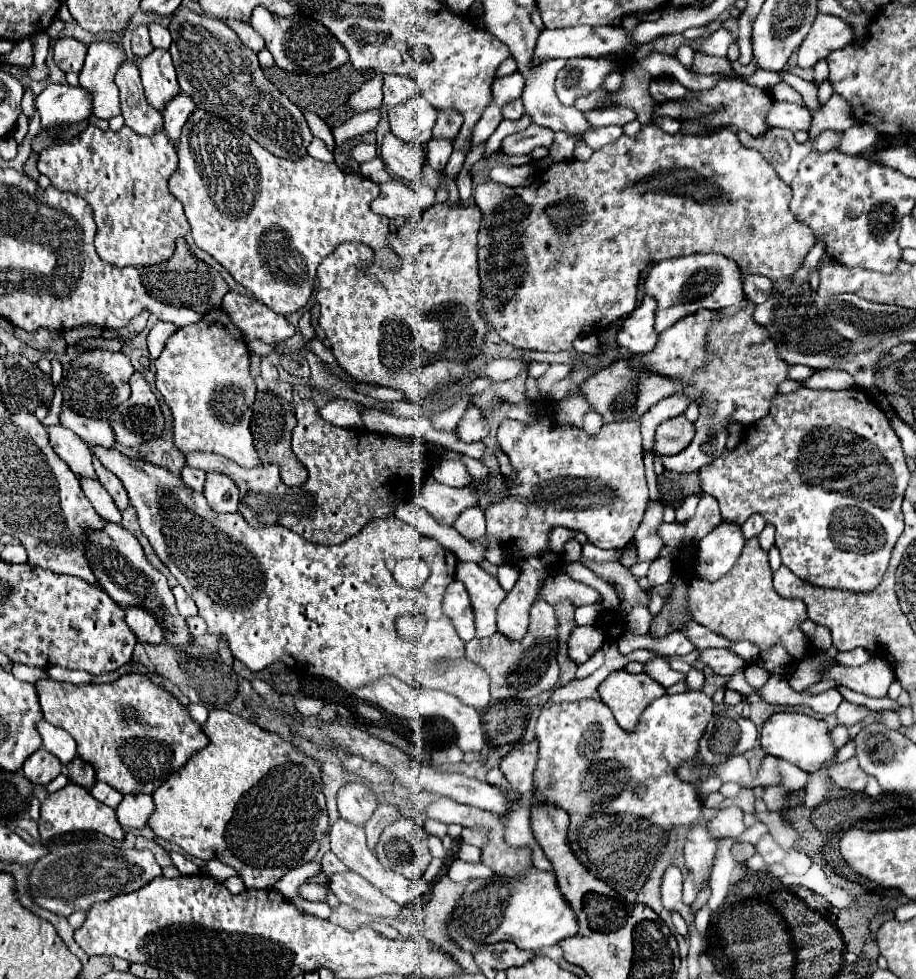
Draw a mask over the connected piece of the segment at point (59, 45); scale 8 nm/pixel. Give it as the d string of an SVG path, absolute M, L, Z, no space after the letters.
M61 37L55 43L53 59L55 59L55 65L59 69L63 69L65 73L67 71L79 73L81 65L83 65L83 59L85 59L85 53L87 53L87 45L83 45L81 41L71 39L71 37Z

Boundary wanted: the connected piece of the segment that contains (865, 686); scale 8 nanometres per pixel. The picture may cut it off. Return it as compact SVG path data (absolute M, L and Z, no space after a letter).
M869 659L859 667L843 667L839 663L823 667L823 679L833 679L867 697L885 697L889 683L895 679L891 667L883 659Z

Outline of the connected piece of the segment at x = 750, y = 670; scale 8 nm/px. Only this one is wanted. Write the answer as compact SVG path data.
M751 663L751 665L747 667L747 671L745 671L745 679L749 681L749 685L751 685L753 689L761 689L761 685L763 685L769 677L771 677L771 673L767 673L767 669L763 669L763 667L757 665L757 663Z

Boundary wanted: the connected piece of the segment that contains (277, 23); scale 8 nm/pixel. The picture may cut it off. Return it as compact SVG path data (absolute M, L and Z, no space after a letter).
M257 7L251 15L251 27L265 39L265 47L273 55L275 65L291 73L319 75L343 65L349 59L345 47L323 27L323 23L301 13L279 17L265 7Z

